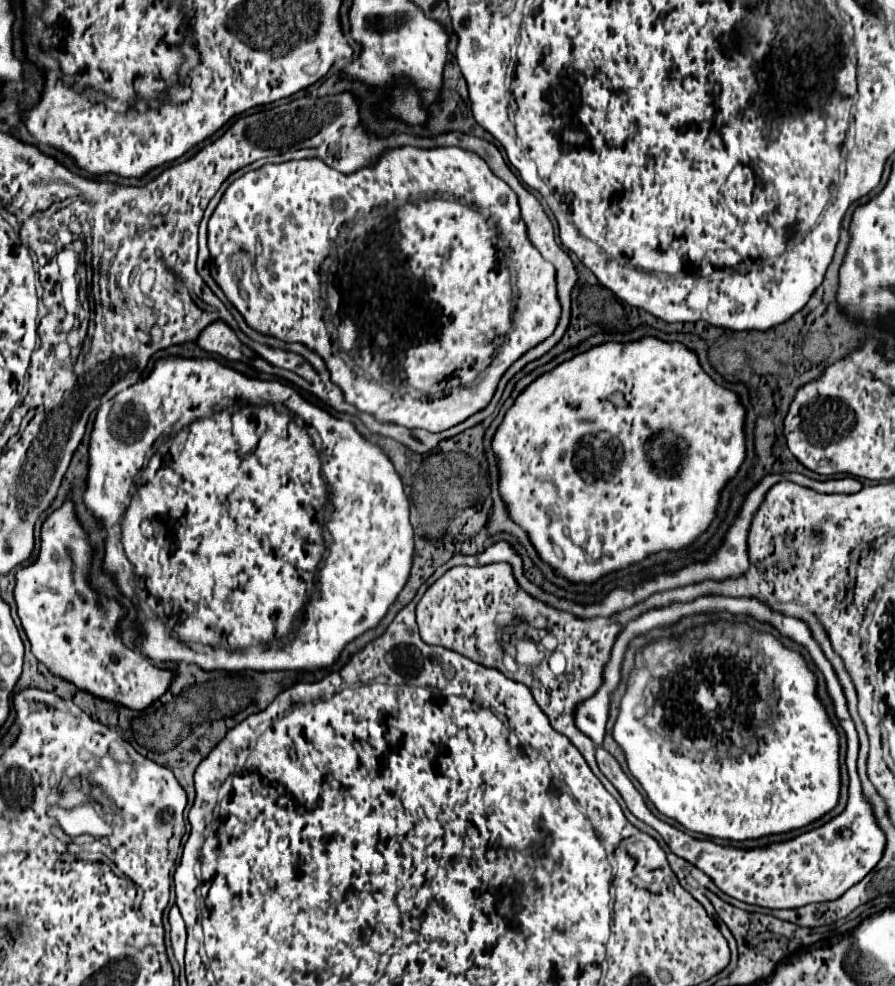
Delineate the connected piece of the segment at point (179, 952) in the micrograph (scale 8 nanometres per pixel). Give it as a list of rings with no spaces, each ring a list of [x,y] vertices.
[[[174,905],[170,909],[170,925],[172,925],[172,931],[170,931],[170,939],[172,939],[172,949],[174,949],[174,957],[178,961],[178,965],[184,969],[184,943],[186,943],[186,925],[184,925],[184,919],[178,911],[178,907]]]

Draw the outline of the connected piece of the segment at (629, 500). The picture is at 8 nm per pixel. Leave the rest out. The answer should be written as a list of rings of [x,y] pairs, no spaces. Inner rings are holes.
[[[646,337],[636,343],[604,343],[604,345],[592,347],[586,353],[576,355],[574,359],[558,365],[554,371],[538,377],[532,385],[528,385],[526,391],[516,399],[516,403],[506,413],[502,425],[498,427],[494,441],[492,441],[492,449],[500,461],[500,475],[502,475],[500,495],[508,505],[512,521],[516,521],[528,533],[528,537],[534,543],[542,561],[550,563],[558,575],[562,575],[570,581],[576,581],[576,583],[592,583],[598,577],[606,575],[608,571],[626,567],[634,561],[642,561],[646,555],[650,555],[654,551],[680,549],[684,545],[690,545],[700,533],[704,533],[708,529],[708,525],[714,519],[714,511],[716,511],[716,505],[720,499],[720,489],[726,485],[726,481],[730,477],[734,477],[738,473],[738,467],[744,461],[744,407],[740,405],[738,395],[732,393],[730,389],[716,385],[702,371],[696,355],[690,349],[682,347],[680,343],[664,343],[654,337]],[[662,427],[670,427],[670,431],[674,431],[674,435],[682,435],[682,439],[686,439],[686,443],[690,443],[690,451],[686,451],[686,457],[678,463],[676,473],[672,477],[662,477],[658,471],[650,471],[650,463],[646,463],[646,451],[642,451],[642,443],[646,443],[646,439],[650,439],[650,435],[654,435],[654,431],[662,431]],[[604,431],[608,431],[608,443],[604,445],[604,469],[600,469],[600,467],[592,467],[592,451],[580,451],[580,449],[576,451],[576,447],[582,437],[584,439],[606,439]]]

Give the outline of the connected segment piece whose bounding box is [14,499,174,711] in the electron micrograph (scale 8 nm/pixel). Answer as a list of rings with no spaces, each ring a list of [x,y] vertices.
[[[66,499],[52,515],[46,517],[40,529],[40,553],[38,559],[30,565],[24,565],[14,573],[14,601],[22,629],[30,641],[32,655],[56,677],[76,685],[76,689],[90,693],[102,701],[108,701],[116,707],[126,707],[132,711],[148,709],[156,699],[160,699],[172,679],[174,671],[158,669],[150,661],[140,659],[138,653],[124,647],[118,633],[118,621],[126,615],[126,609],[116,599],[106,599],[90,586],[87,576],[92,560],[92,547],[88,543],[88,533],[82,529],[74,503]]]

